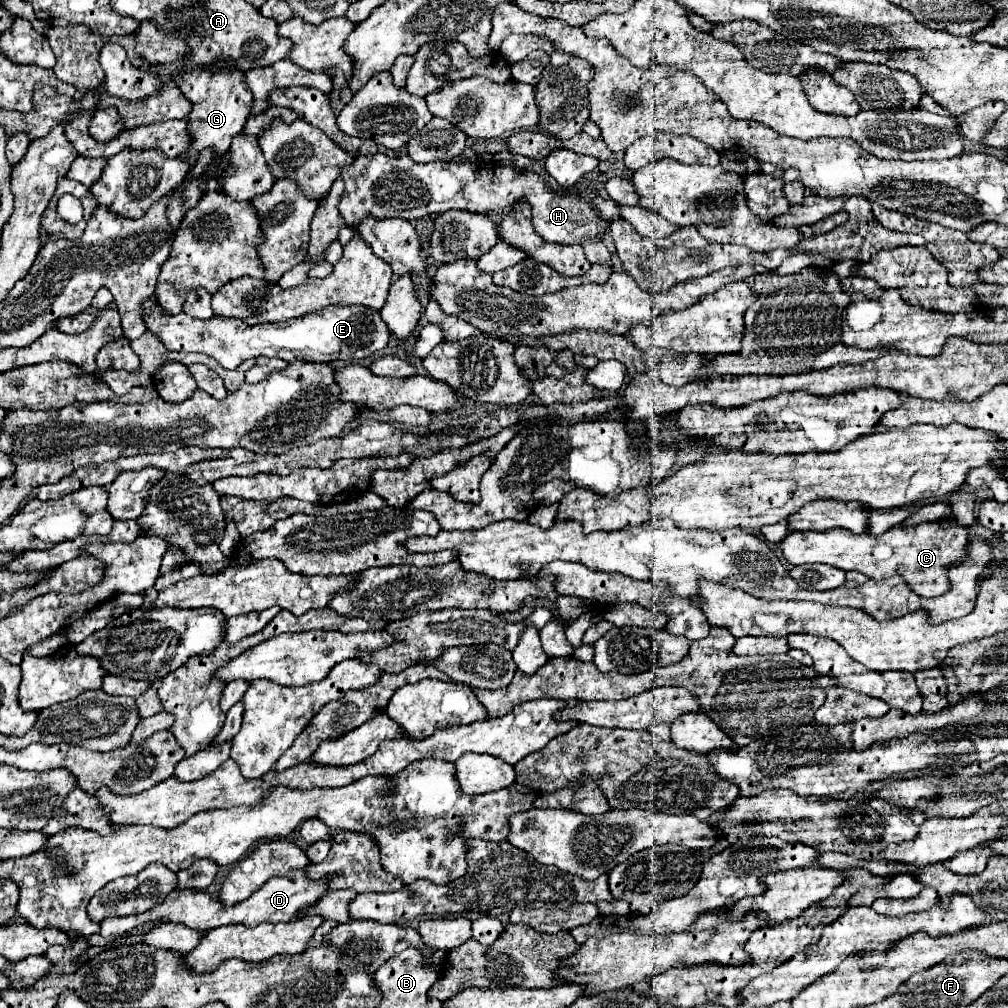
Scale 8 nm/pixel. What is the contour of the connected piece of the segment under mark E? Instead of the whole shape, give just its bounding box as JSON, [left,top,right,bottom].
[144,300,390,370]

